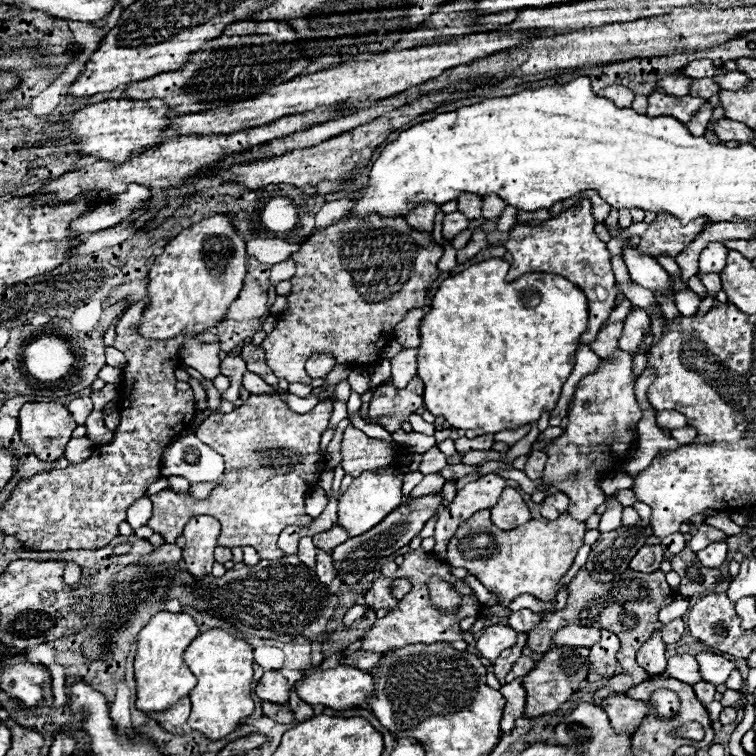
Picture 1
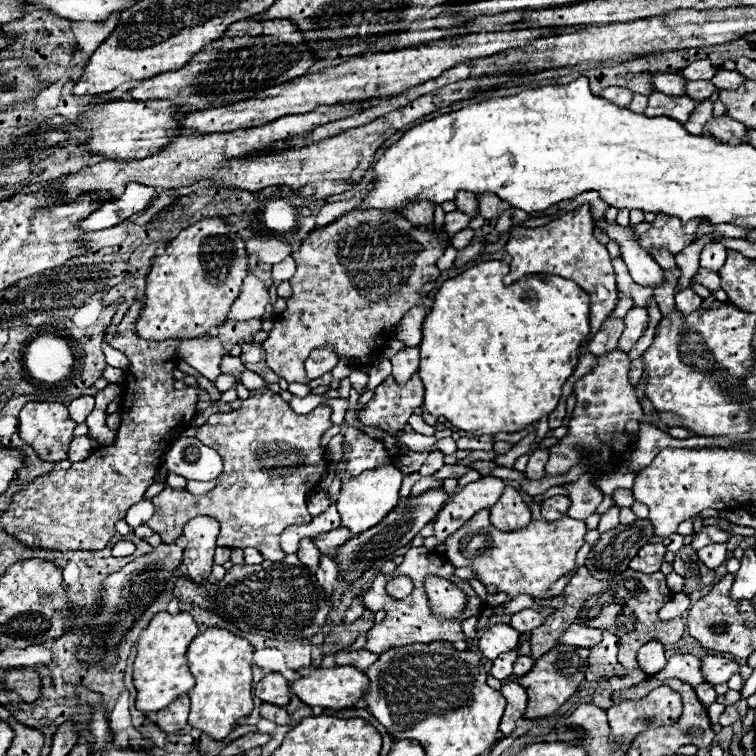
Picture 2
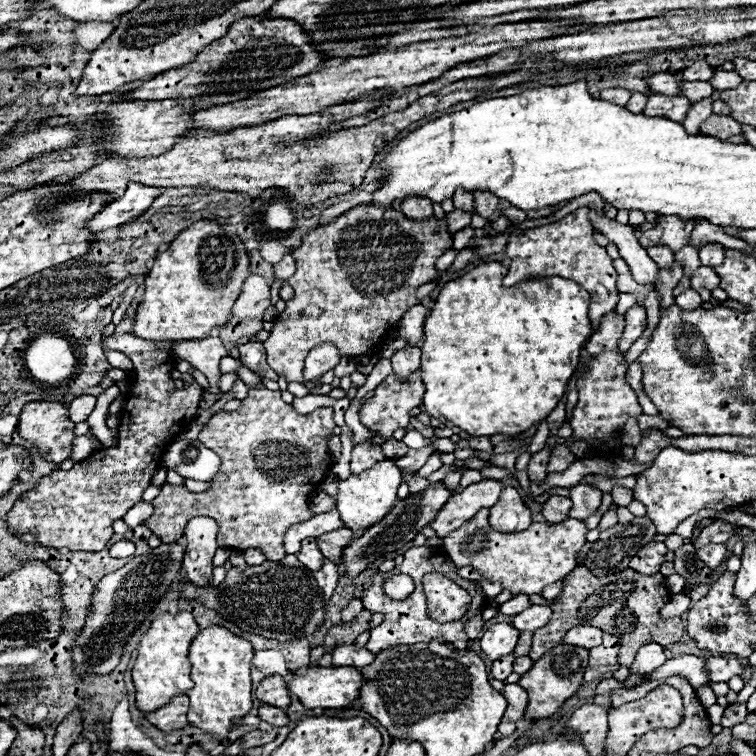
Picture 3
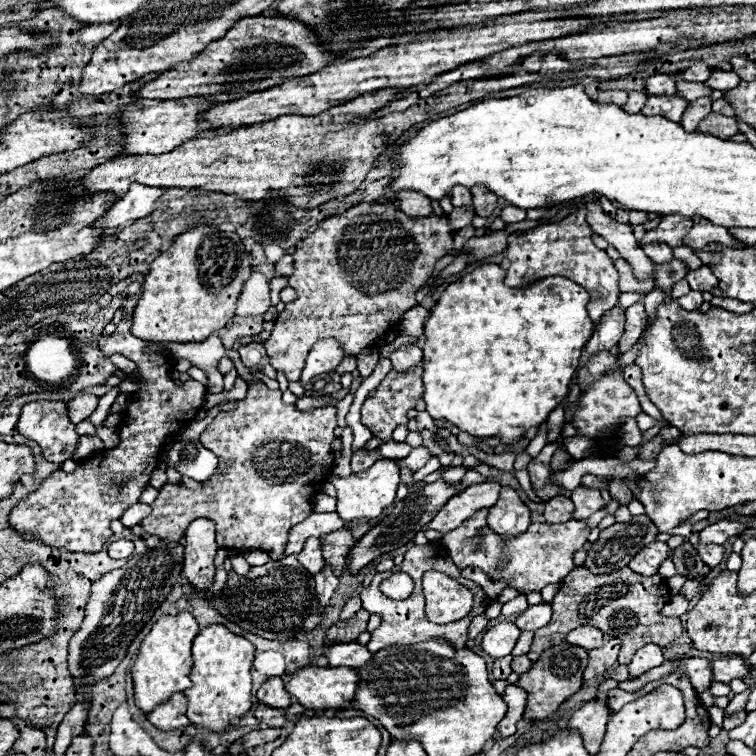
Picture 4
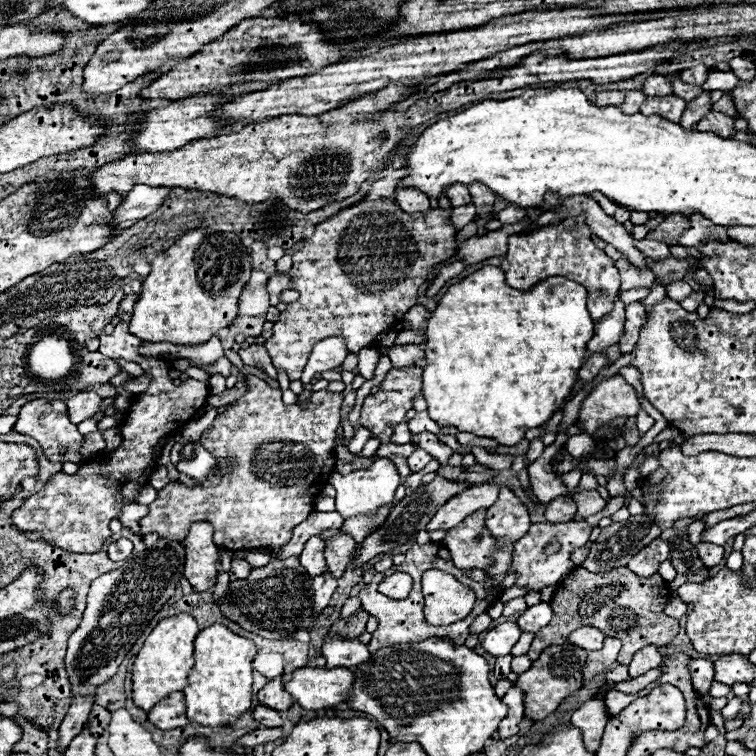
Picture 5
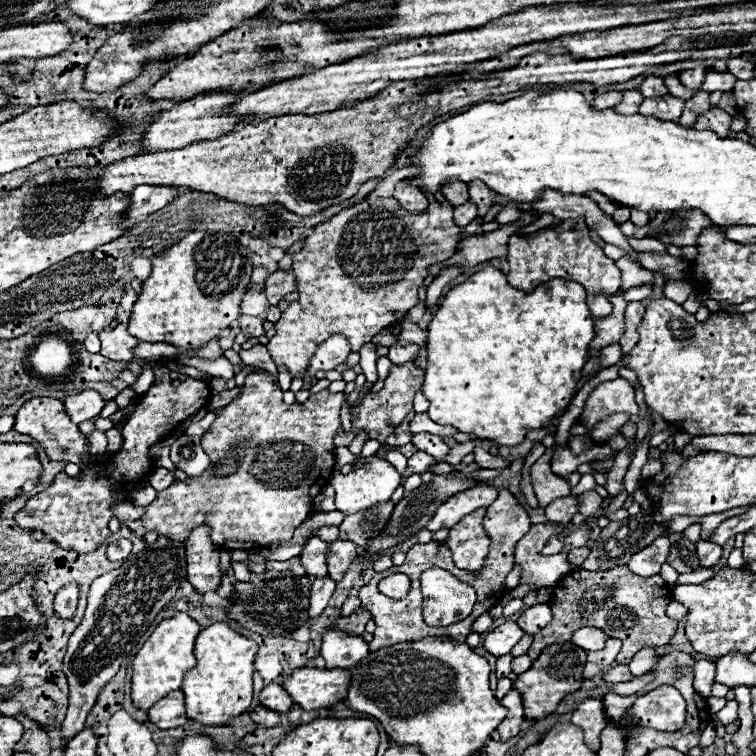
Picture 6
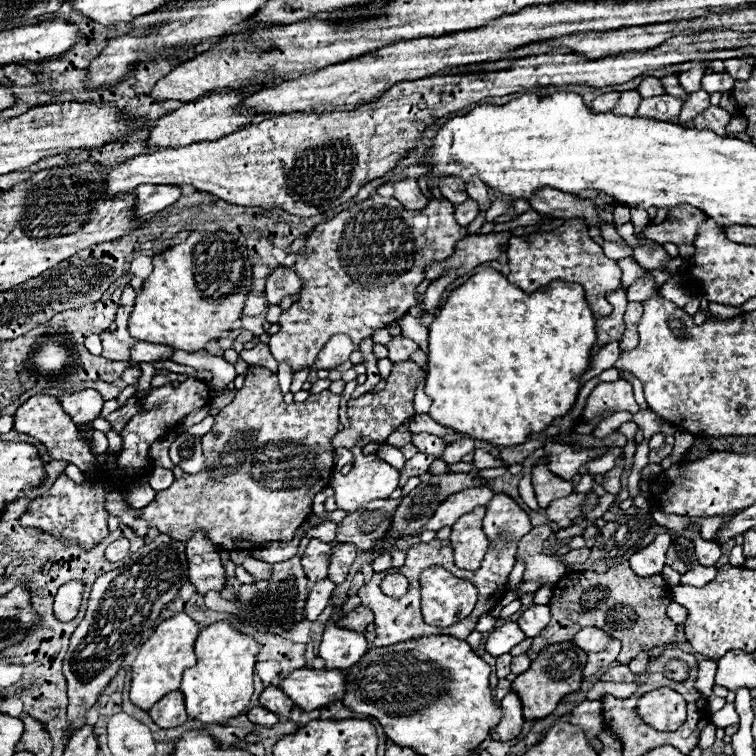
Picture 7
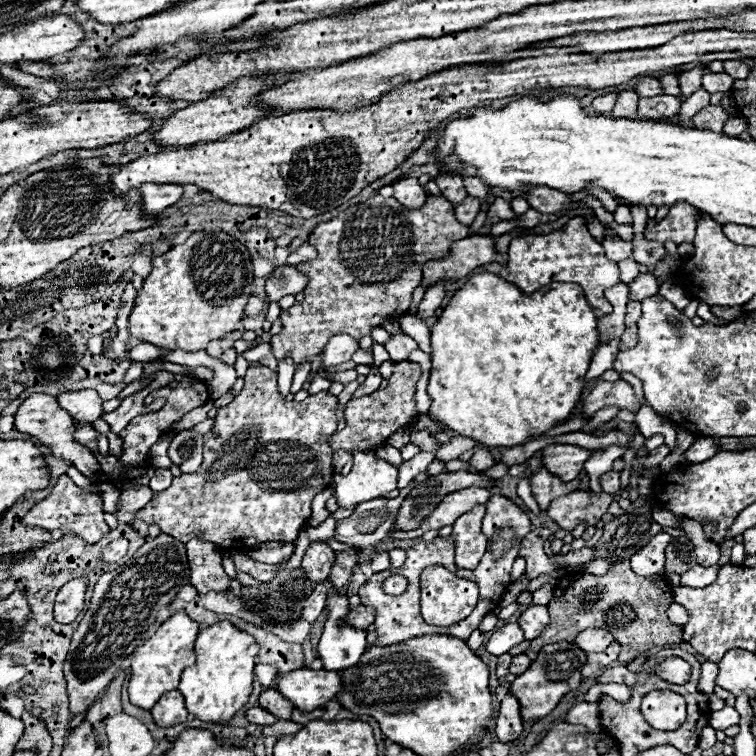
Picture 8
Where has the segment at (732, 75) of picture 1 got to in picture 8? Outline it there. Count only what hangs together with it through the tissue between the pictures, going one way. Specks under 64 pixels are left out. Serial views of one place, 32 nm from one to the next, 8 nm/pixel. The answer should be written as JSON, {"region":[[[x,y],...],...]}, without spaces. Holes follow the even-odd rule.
{"region":[[[706,72],[702,78],[702,88],[710,94],[714,92],[728,92],[734,84],[734,78],[730,78],[726,72],[714,74],[714,72]]]}

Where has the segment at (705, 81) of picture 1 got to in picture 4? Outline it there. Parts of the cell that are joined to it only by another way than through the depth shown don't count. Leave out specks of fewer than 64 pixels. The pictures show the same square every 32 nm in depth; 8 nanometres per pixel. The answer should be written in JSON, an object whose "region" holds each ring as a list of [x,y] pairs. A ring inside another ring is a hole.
{"region":[[[676,80],[678,84],[678,94],[684,96],[688,102],[694,102],[702,96],[710,96],[712,88],[706,86],[704,82],[684,82],[684,80]]]}

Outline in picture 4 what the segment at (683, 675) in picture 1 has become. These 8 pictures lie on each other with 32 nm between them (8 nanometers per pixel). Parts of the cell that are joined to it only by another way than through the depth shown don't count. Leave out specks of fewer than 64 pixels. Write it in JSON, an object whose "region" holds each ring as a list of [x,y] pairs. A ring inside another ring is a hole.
{"region":[[[682,656],[682,658],[676,658],[676,660],[668,660],[668,662],[664,662],[662,666],[654,668],[654,670],[650,670],[650,672],[646,672],[646,674],[642,674],[642,676],[636,678],[636,680],[620,682],[618,688],[628,690],[628,692],[634,692],[634,690],[642,688],[644,684],[648,684],[648,682],[652,682],[652,680],[660,680],[660,678],[664,678],[664,676],[676,672],[676,670],[682,670],[682,672],[690,678],[690,682],[692,682],[692,686],[694,686],[696,690],[706,690],[706,688],[710,688],[712,670],[708,668],[708,660],[706,660],[706,658],[694,658],[694,656]]]}

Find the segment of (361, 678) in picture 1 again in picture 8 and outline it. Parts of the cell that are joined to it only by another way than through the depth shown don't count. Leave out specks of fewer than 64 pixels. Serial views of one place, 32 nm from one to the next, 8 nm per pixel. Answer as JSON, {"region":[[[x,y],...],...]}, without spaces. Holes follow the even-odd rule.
{"region":[[[296,670],[278,676],[274,688],[280,690],[296,708],[312,712],[326,702],[336,700],[342,692],[342,676],[338,670]]]}

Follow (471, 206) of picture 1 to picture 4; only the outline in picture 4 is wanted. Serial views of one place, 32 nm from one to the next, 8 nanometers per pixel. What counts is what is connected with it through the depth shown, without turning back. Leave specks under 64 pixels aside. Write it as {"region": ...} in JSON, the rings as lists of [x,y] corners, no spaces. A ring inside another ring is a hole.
{"region":[[[456,188],[452,190],[452,196],[450,196],[452,204],[456,208],[472,208],[472,194],[468,188]]]}

